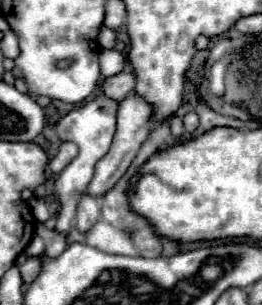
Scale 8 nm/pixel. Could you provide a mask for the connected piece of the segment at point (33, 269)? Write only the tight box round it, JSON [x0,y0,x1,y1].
[19,258,41,282]

